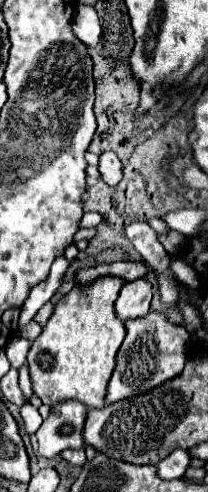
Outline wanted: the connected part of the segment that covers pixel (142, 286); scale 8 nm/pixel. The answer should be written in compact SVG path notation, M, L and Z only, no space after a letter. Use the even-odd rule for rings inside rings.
M137 278L133 282L125 282L119 298L115 302L115 312L121 320L127 318L141 318L149 312L151 306L151 282L147 278Z

